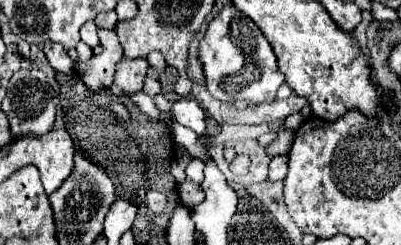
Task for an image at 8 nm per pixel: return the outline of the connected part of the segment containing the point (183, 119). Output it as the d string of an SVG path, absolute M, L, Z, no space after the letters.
M181 99L173 103L173 119L183 127L193 129L197 135L205 133L205 113L195 99Z

